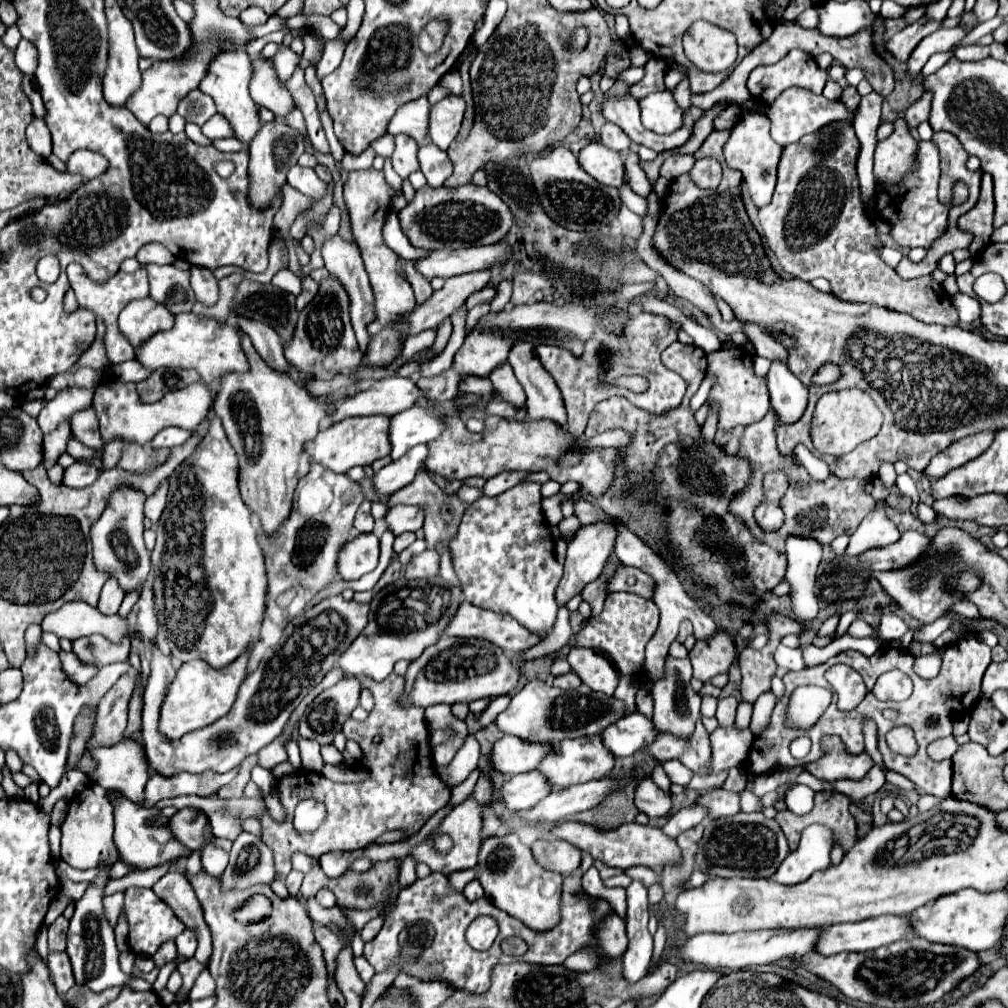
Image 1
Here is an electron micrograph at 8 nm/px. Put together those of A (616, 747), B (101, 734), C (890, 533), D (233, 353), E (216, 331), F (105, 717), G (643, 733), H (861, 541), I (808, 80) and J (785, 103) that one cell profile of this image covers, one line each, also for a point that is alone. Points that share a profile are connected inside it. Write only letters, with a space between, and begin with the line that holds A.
A G
B F
C H
D E
I
J

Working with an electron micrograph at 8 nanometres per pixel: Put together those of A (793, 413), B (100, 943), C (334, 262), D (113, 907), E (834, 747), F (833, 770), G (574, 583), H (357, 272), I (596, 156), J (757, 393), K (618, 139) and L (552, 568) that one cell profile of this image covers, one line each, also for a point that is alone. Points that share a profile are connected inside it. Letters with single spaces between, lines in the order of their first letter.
A
B
C H
D
E F
G
I
J
K
L

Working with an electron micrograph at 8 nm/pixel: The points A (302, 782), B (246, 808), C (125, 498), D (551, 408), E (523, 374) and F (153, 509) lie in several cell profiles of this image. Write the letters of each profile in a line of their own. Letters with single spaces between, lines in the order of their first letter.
A
B
C
D E
F

